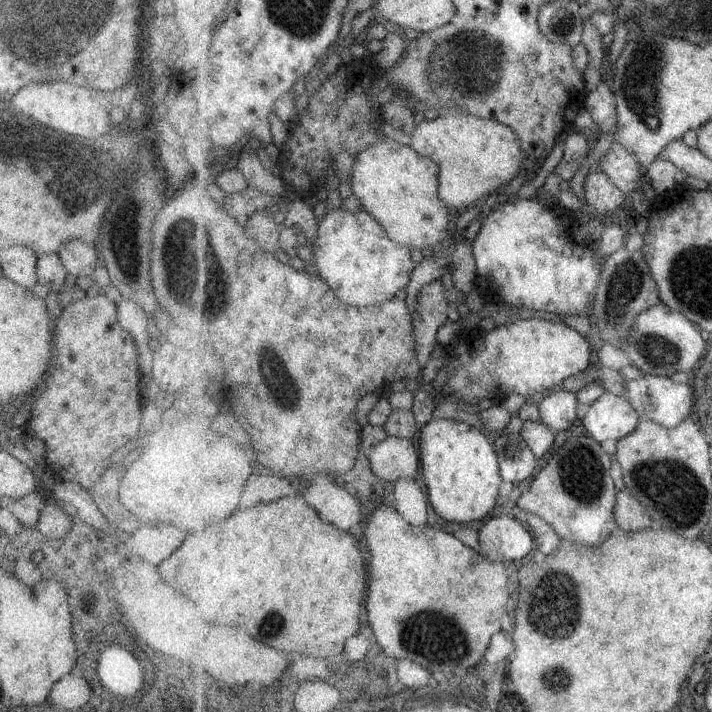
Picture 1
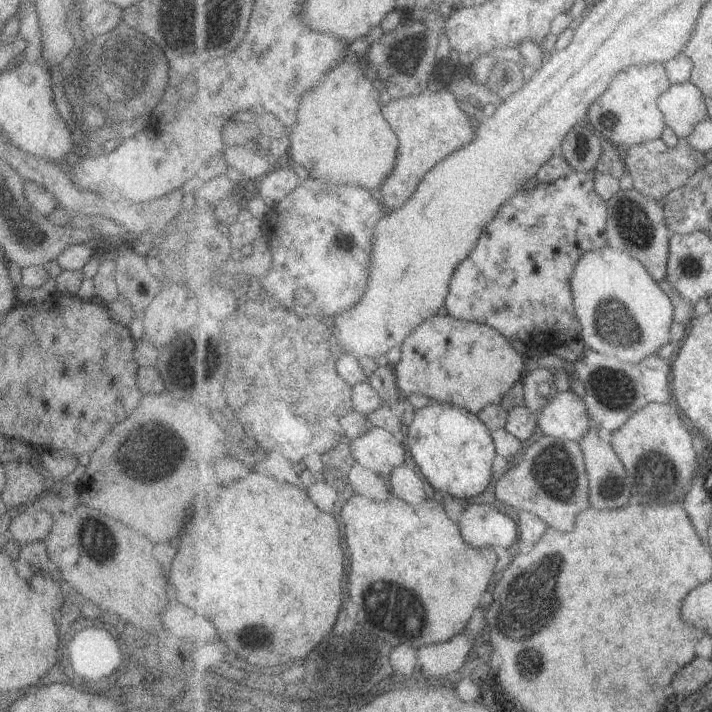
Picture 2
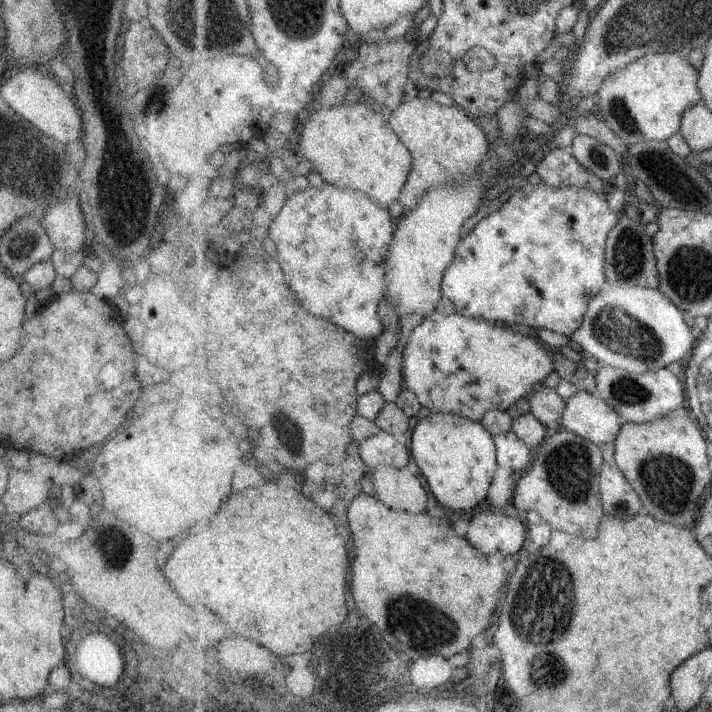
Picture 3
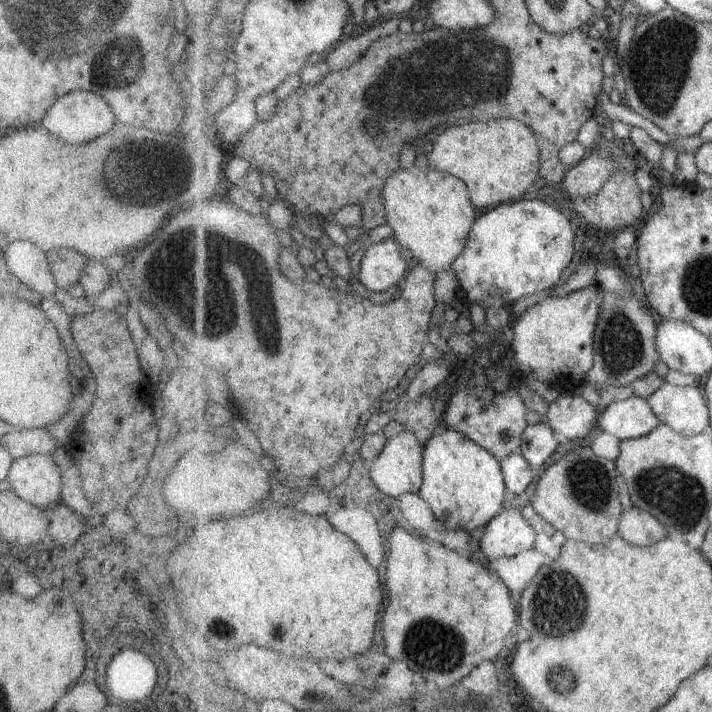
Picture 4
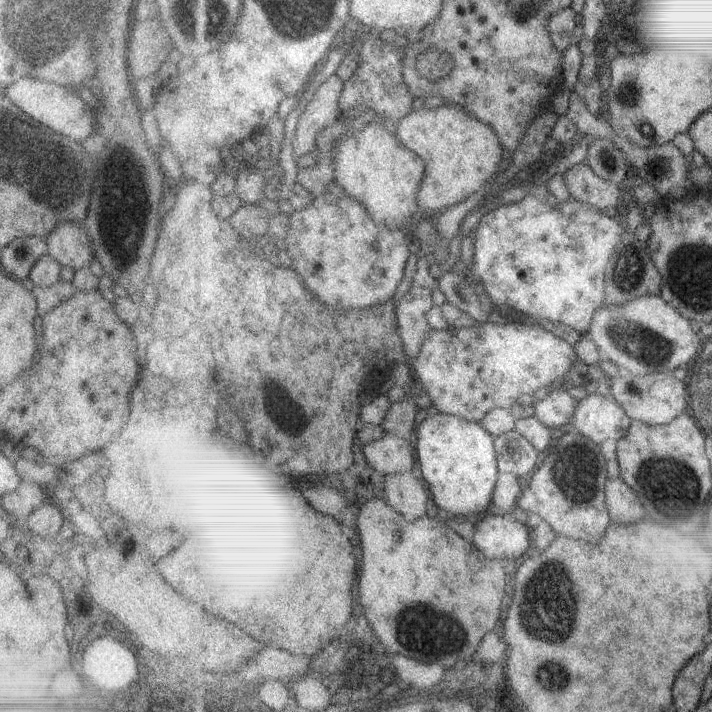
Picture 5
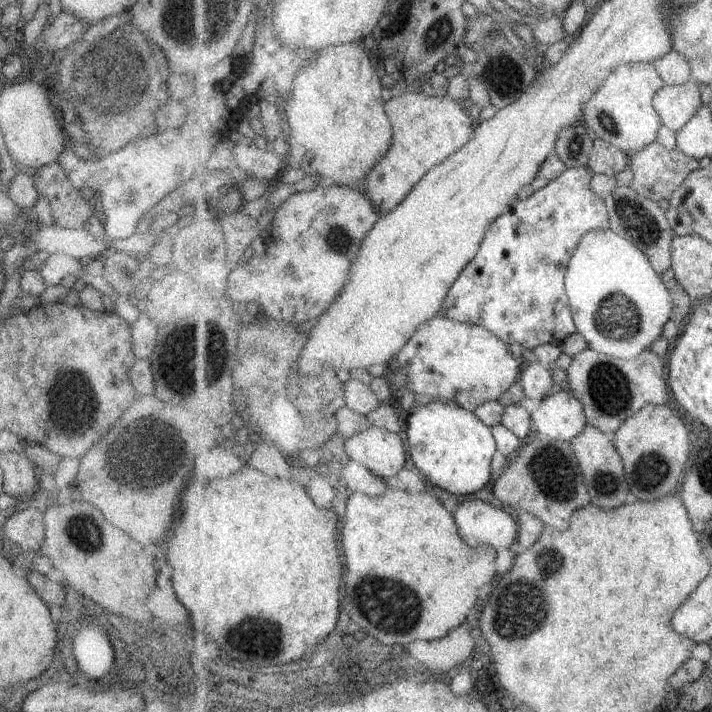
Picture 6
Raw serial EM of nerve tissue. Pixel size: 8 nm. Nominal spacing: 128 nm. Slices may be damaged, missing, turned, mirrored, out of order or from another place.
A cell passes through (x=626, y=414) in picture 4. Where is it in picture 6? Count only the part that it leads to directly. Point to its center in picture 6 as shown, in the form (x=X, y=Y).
(x=562, y=416)

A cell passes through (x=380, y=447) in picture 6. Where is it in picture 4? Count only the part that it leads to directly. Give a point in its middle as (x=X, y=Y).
(x=399, y=469)

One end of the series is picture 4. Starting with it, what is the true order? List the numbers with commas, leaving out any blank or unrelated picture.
4, 1, 5, 3, 2, 6

